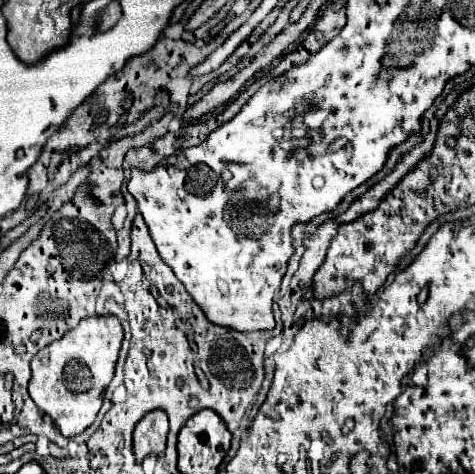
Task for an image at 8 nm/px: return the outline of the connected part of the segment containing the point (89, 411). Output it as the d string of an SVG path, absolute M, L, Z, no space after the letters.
M114 315L84 317L78 327L62 339L40 349L32 359L32 379L28 385L34 403L54 419L64 437L74 437L88 429L104 401L104 391L114 377L124 331Z

